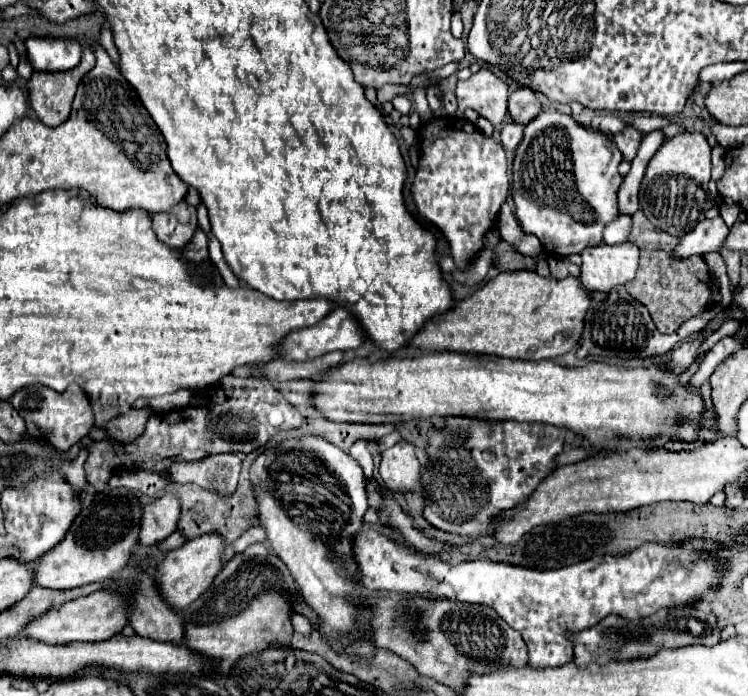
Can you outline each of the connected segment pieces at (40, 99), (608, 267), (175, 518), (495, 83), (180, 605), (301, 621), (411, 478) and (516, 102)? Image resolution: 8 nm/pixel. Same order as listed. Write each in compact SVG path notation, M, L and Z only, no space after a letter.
M83 50L81 62L69 72L33 72L29 80L29 102L45 126L59 126L69 118L71 102L81 78L95 66L95 52Z
M631 242L625 244L601 244L595 248L587 248L581 252L583 258L583 266L581 266L581 284L587 290L601 290L601 292L609 292L611 288L625 284L627 280L631 280L637 272L639 266L639 248Z
M167 492L165 496L157 498L153 504L147 506L147 514L143 512L139 544L153 546L155 542L163 542L177 530L179 522L179 496Z
M481 68L465 82L457 82L457 118L463 118L467 109L475 110L493 126L503 124L507 114L507 84L491 70Z
M215 532L199 536L195 540L187 540L181 548L169 550L157 568L159 574L155 574L159 590L163 598L167 598L165 602L171 604L175 610L183 610L191 602L195 602L213 584L215 576L225 566L223 550L225 550L225 540L221 536L215 536Z
M295 613L291 617L294 630L302 635L309 635L312 632L312 624L305 616Z
M407 440L397 442L381 454L381 480L391 492L411 492L421 486L423 466L415 456L415 446Z
M519 86L511 96L509 96L509 114L515 122L519 124L529 124L537 114L541 112L541 102L537 98L537 92L533 92L527 86Z

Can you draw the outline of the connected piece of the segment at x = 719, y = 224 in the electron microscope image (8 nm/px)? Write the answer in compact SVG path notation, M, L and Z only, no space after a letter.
M721 216L713 220L701 220L691 232L687 232L681 242L675 248L675 256L687 258L693 254L707 254L713 250L719 250L723 246L723 240L729 236L729 226Z

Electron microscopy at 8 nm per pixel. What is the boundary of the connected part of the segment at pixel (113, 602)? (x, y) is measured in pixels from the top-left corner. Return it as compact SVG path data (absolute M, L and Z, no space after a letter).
M93 592L89 596L71 600L59 610L49 610L37 620L33 620L25 634L29 638L41 640L45 644L67 644L67 642L101 642L109 640L115 634L121 634L127 624L127 604L125 596L115 596L115 592Z

